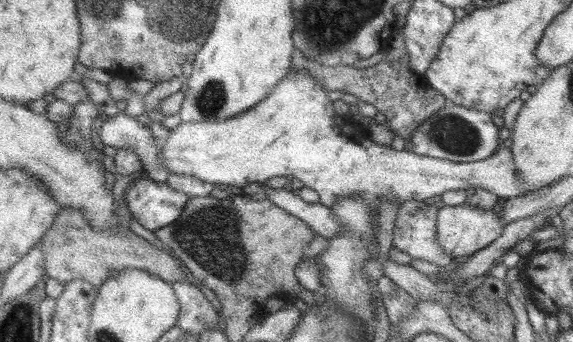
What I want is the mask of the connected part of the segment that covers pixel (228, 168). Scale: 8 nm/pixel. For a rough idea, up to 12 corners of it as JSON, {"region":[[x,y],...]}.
{"region":[[288,71],[237,116],[180,122],[170,175],[240,189],[289,176],[331,208],[477,187],[524,194],[508,148],[437,160],[341,131]]}

